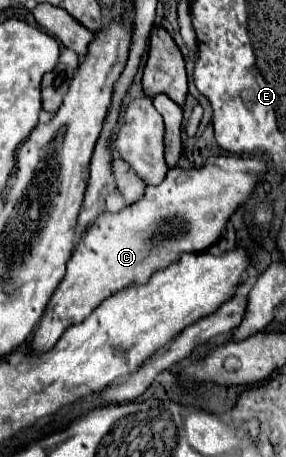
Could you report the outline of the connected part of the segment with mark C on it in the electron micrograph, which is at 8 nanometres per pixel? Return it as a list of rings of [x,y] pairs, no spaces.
[[[211,156],[203,168],[171,168],[165,180],[159,186],[147,186],[145,194],[131,206],[125,206],[119,212],[101,214],[95,224],[87,228],[81,236],[77,248],[73,250],[67,262],[67,274],[55,294],[51,296],[47,310],[33,334],[31,350],[33,354],[43,354],[55,346],[59,336],[73,324],[85,320],[91,310],[95,310],[109,296],[129,288],[131,284],[147,284],[149,278],[173,262],[179,260],[185,252],[203,252],[213,246],[225,232],[229,216],[247,200],[255,182],[265,172],[265,162],[259,158],[241,158],[241,156]]]

